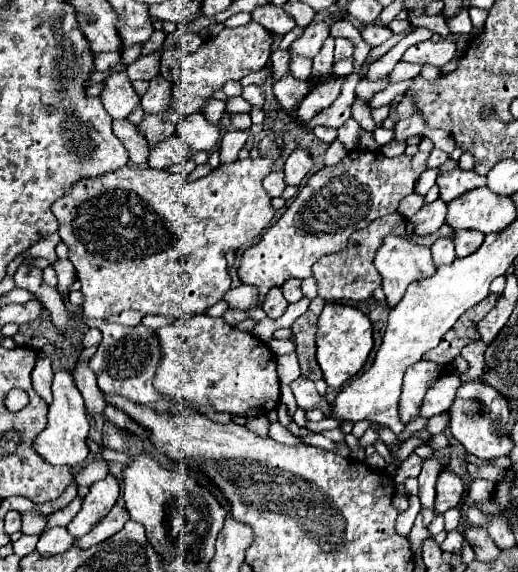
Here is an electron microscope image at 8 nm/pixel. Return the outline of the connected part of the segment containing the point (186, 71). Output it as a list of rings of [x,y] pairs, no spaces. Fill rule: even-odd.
[[[248,22],[246,26],[224,28],[218,36],[204,40],[196,52],[188,52],[182,62],[180,78],[172,84],[174,104],[162,114],[146,114],[142,122],[136,126],[138,132],[148,140],[150,148],[160,144],[162,140],[172,138],[172,134],[176,132],[176,126],[180,126],[186,116],[204,112],[206,102],[228,80],[242,80],[246,74],[266,66],[272,54],[272,42],[274,42],[274,36],[266,28],[262,28],[256,22]]]

